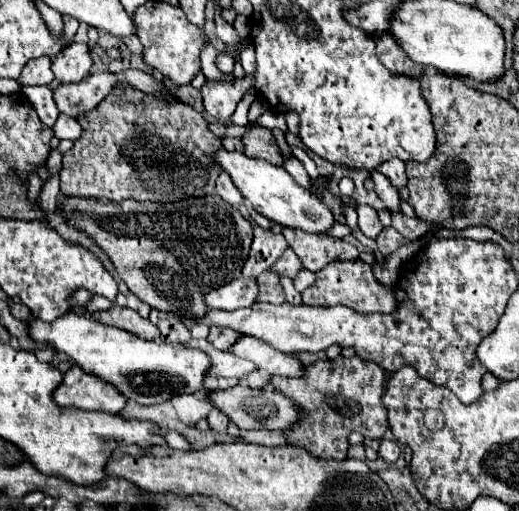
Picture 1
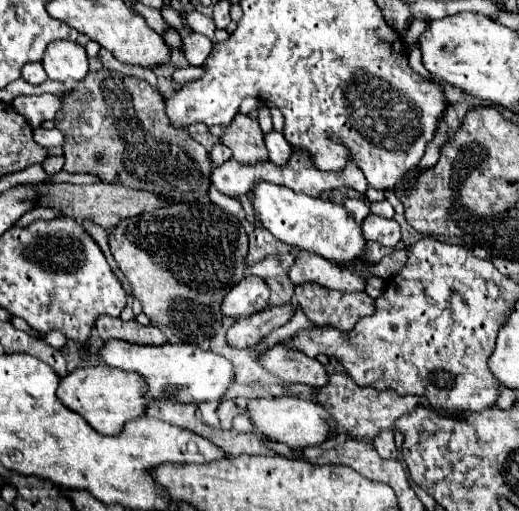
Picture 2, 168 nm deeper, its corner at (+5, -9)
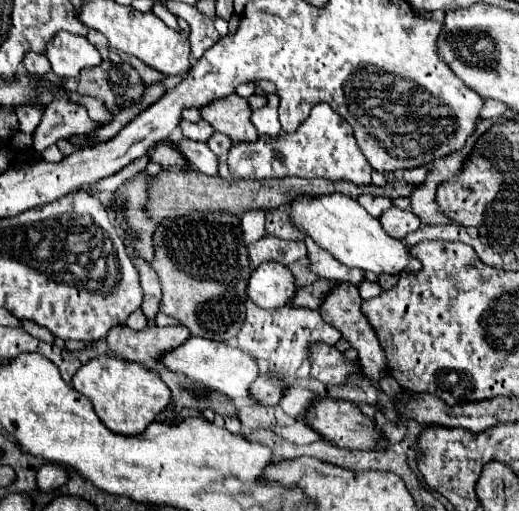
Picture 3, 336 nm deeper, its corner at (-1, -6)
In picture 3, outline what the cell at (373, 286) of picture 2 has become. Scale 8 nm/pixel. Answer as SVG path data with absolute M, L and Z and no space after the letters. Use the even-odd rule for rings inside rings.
M364 280L358 290L360 291L360 295L362 295L362 299L370 299L370 297L376 297L376 295L380 295L382 293L382 289L378 283L372 283L367 280Z

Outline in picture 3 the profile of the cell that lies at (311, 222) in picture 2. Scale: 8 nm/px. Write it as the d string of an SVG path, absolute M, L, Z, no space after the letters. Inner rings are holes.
M322 195L322 197L300 197L288 203L286 207L288 217L292 225L298 231L304 231L316 245L320 245L324 251L328 251L334 259L348 267L358 267L362 271L374 271L376 275L380 273L402 273L402 271L418 271L420 263L418 259L410 257L408 245L404 241L396 241L388 237L378 219L366 213L356 199L348 195Z

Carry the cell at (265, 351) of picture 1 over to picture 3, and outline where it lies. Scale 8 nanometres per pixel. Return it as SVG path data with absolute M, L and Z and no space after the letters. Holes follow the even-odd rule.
M324 343L310 345L308 357L312 361L310 377L322 381L324 385L342 385L350 373L358 371L356 365L348 363L336 347Z

